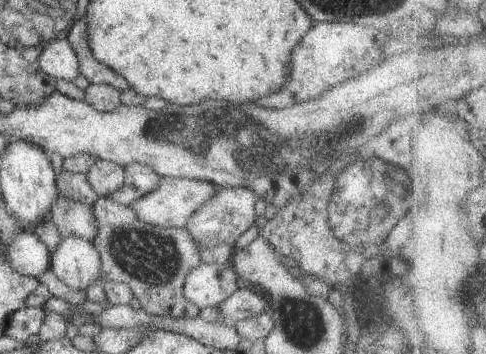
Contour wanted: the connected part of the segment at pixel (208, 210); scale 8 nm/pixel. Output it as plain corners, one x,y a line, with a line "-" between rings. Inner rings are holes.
247,187
219,188
207,203
203,203
189,217
189,221
187,221
187,225
184,228
189,231
191,239
200,249
206,249
207,247
211,249
211,247
215,247
219,243
233,246
239,236
244,231
247,231
257,219
257,213
255,213
256,201
257,195

